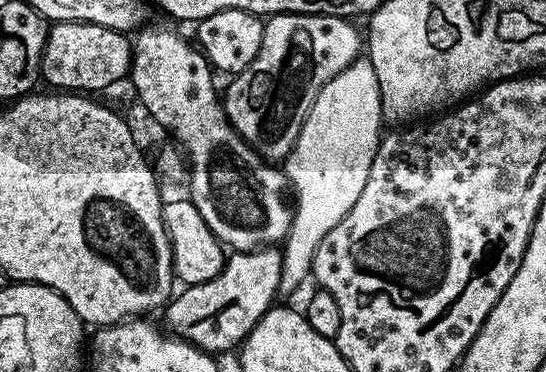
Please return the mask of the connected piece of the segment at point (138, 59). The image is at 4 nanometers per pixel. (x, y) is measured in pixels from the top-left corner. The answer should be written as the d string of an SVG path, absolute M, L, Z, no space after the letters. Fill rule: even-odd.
M150 26L140 29L134 35L129 79L134 97L139 97L138 105L144 106L151 114L152 120L163 126L168 135L172 134L180 142L178 145L189 163L189 178L191 174L191 203L197 208L197 212L201 212L205 224L209 224L215 237L232 251L261 250L282 243L291 230L293 217L288 195L287 198L283 195L283 189L286 191L289 186L286 173L278 165L263 159L231 127L227 115L223 112L220 95L215 95L215 86L211 83L213 67L207 57L194 45L187 46L186 40L177 31Z

